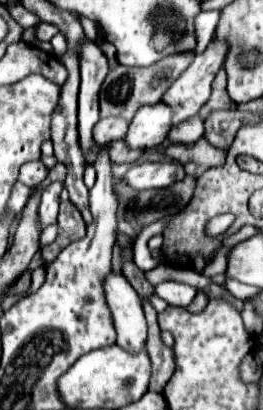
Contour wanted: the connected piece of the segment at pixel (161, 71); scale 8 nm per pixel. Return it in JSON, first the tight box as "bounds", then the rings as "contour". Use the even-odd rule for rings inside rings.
{"bounds":[99,54,193,120],"contour":[[[173,54],[167,56],[153,66],[147,68],[127,68],[117,64],[117,68],[111,68],[107,78],[103,80],[103,88],[99,92],[99,106],[101,106],[101,118],[105,116],[123,116],[125,120],[133,120],[135,112],[145,106],[145,104],[155,104],[161,102],[161,96],[165,90],[179,78],[179,74],[191,64],[193,54]],[[121,66],[121,68],[119,68]]]}

